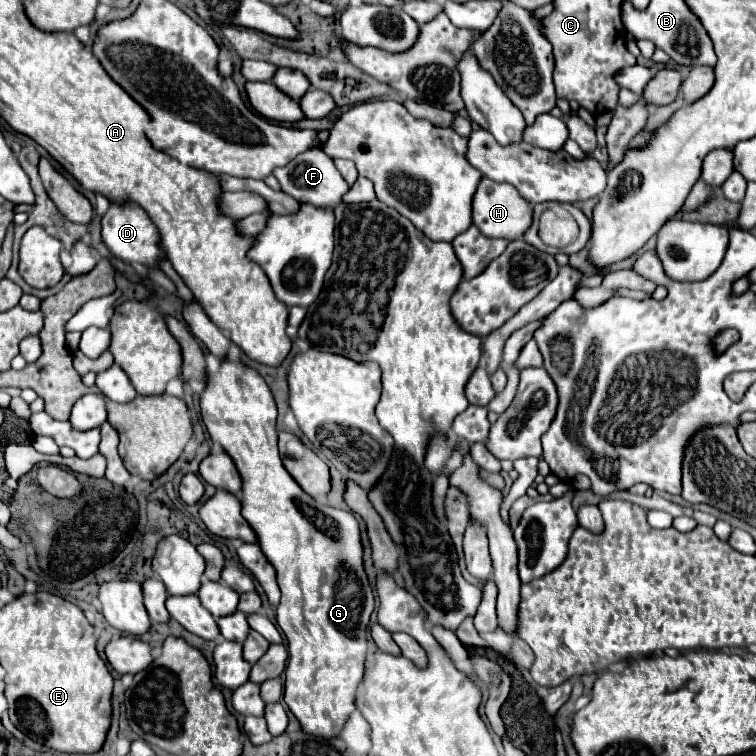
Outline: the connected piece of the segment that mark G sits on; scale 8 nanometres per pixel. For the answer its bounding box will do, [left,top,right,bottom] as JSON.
[201,358,375,738]

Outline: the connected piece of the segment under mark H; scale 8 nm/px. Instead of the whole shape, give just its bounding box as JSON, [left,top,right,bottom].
[473,178,531,240]

